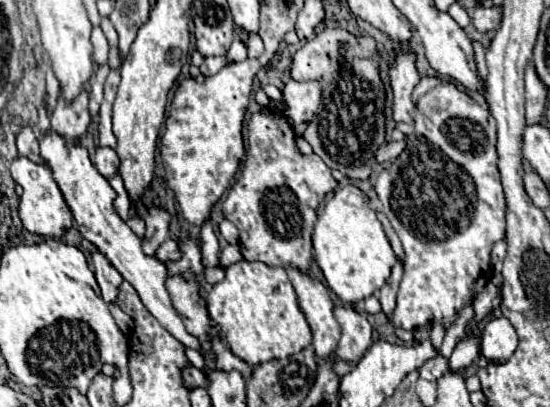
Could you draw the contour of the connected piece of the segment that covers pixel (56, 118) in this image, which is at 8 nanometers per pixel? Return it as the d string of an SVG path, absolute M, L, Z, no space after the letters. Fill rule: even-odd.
M83 92L79 94L79 98L75 98L75 102L71 102L71 106L67 106L65 102L57 102L57 108L51 116L51 130L63 136L65 142L77 144L85 136L91 122L91 116L87 112L87 100L89 94Z

